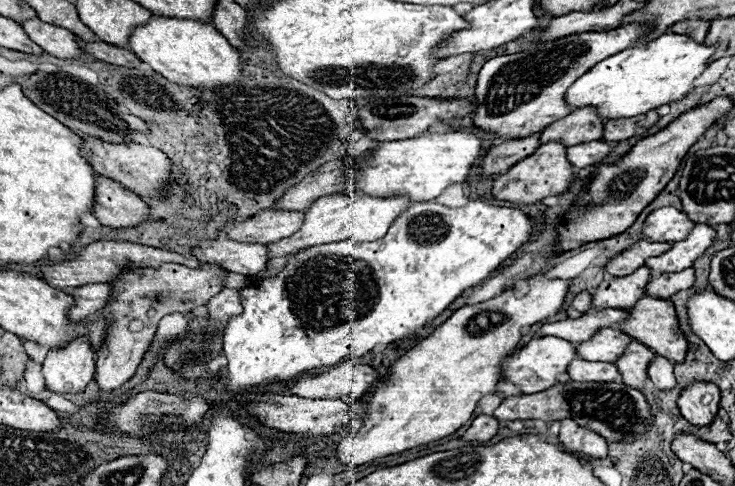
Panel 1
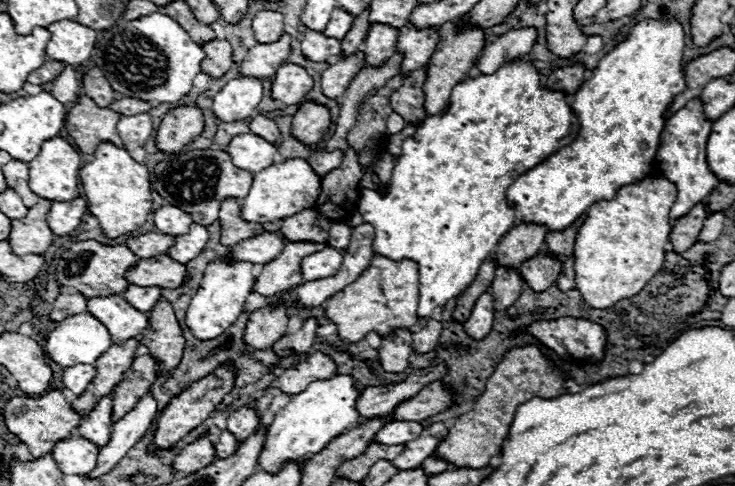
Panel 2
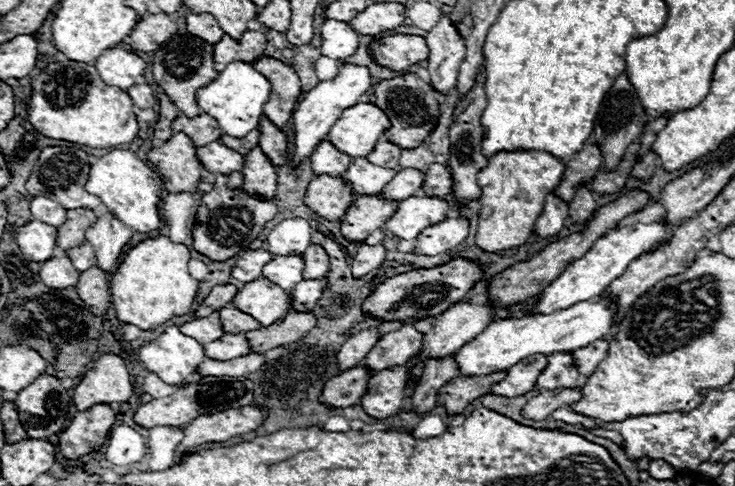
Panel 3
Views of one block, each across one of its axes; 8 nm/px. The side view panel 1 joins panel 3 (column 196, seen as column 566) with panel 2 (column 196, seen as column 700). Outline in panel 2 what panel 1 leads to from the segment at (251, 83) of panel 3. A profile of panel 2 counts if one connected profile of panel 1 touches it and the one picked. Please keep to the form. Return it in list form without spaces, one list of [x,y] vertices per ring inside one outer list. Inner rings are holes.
[[[162,12],[108,28],[92,54],[94,64],[102,70],[114,92],[152,104],[178,102],[186,96],[204,58],[202,46],[196,44],[176,20]]]

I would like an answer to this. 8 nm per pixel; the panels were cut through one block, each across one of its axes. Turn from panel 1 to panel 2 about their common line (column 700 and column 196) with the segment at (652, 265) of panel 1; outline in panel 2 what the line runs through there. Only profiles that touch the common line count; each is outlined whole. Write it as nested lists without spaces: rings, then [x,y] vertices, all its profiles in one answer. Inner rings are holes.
[[[192,224],[188,234],[176,236],[176,242],[172,250],[168,250],[168,256],[180,264],[186,264],[200,254],[206,242],[208,242],[208,230],[200,224]]]

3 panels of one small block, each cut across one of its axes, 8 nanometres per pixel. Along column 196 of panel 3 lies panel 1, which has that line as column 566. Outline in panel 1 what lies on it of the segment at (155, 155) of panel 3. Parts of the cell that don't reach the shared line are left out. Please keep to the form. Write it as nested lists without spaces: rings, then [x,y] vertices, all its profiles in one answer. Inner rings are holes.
[[[558,142],[544,144],[534,154],[520,160],[506,174],[502,174],[494,180],[492,200],[504,200],[504,202],[512,202],[512,204],[530,204],[530,202],[566,192],[574,178],[576,178],[576,174],[572,172],[572,166],[566,160],[566,146],[562,146]]]

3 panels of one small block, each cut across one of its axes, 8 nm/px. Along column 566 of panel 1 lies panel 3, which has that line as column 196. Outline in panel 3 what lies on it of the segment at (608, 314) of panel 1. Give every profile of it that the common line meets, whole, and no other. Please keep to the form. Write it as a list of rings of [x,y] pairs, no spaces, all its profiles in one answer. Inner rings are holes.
[[[212,312],[212,314],[206,316],[206,318],[196,318],[196,320],[192,320],[192,322],[182,324],[182,326],[180,326],[180,332],[186,334],[186,336],[190,336],[190,338],[196,338],[196,340],[202,342],[202,344],[214,342],[216,338],[220,338],[220,336],[224,334],[218,312]]]

